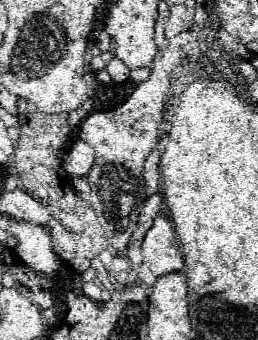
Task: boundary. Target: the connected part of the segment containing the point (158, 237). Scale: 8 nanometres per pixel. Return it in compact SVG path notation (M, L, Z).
M161 216L147 232L147 238L141 246L141 254L143 254L143 264L155 276L175 274L183 270L183 256L181 256L177 234L171 222L167 222Z

